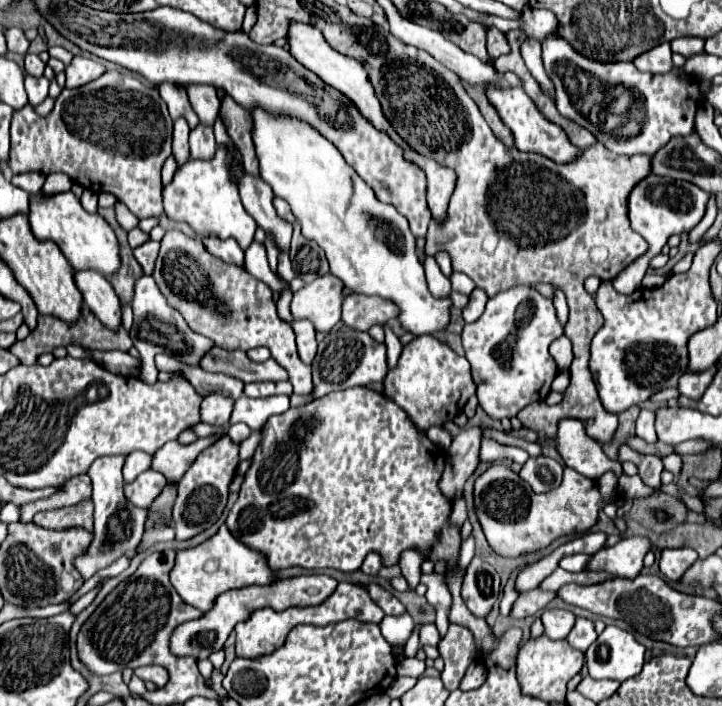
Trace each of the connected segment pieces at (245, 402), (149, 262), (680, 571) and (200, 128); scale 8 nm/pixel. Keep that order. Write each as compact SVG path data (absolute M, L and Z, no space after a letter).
M275 395L269 399L249 399L249 397L239 397L235 401L235 409L231 413L229 425L235 423L245 423L249 429L261 429L267 417L285 413L291 407L289 395Z
M147 241L147 243L143 243L141 247L133 249L133 255L135 255L135 259L139 261L139 265L143 267L143 273L145 273L145 275L151 275L151 273L153 273L157 253L159 253L159 243L157 243L157 241Z
M663 549L659 567L669 581L679 581L695 561L697 553L693 549Z
M199 123L189 135L189 145L191 145L191 159L213 159L217 151L213 127Z

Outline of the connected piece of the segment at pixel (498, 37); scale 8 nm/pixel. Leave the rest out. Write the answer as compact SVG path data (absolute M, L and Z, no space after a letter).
M485 27L487 29L487 53L489 53L489 65L493 65L493 61L505 53L511 51L509 41L505 37L505 33L501 33L495 27Z

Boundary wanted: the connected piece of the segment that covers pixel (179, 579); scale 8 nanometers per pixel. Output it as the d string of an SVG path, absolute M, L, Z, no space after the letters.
M221 525L219 531L205 543L193 549L177 551L177 565L173 567L171 581L183 601L201 611L209 611L213 609L215 599L225 591L249 585L271 585L275 581L275 571L267 565L263 553L243 545L229 533L227 525Z

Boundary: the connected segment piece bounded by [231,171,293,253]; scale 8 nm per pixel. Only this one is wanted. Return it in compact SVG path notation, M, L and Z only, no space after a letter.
M243 171L241 175L231 175L231 179L237 183L243 207L255 219L257 227L261 227L267 235L273 237L273 243L281 253L289 251L293 225L283 221L275 213L271 203L273 191L269 189L269 185L261 177L253 177L247 171Z

